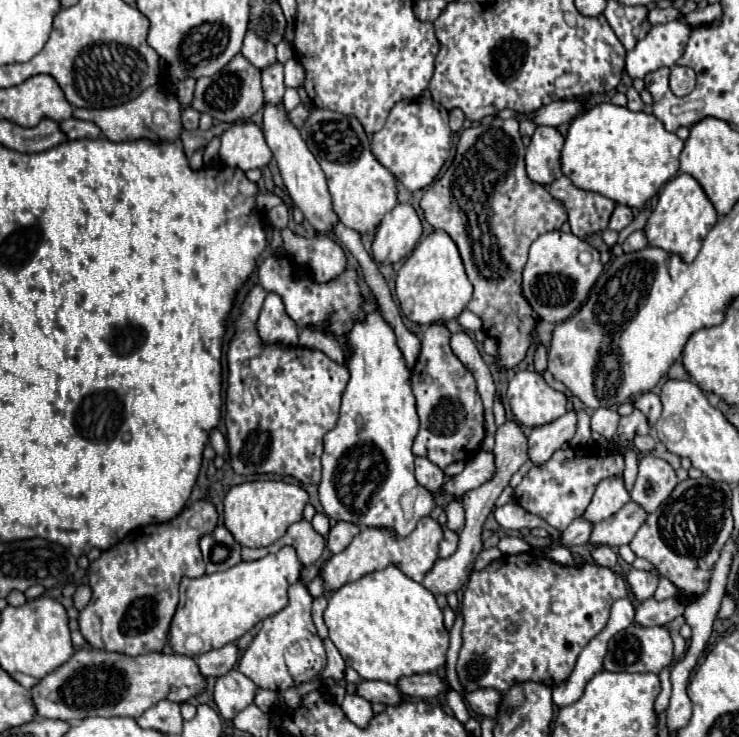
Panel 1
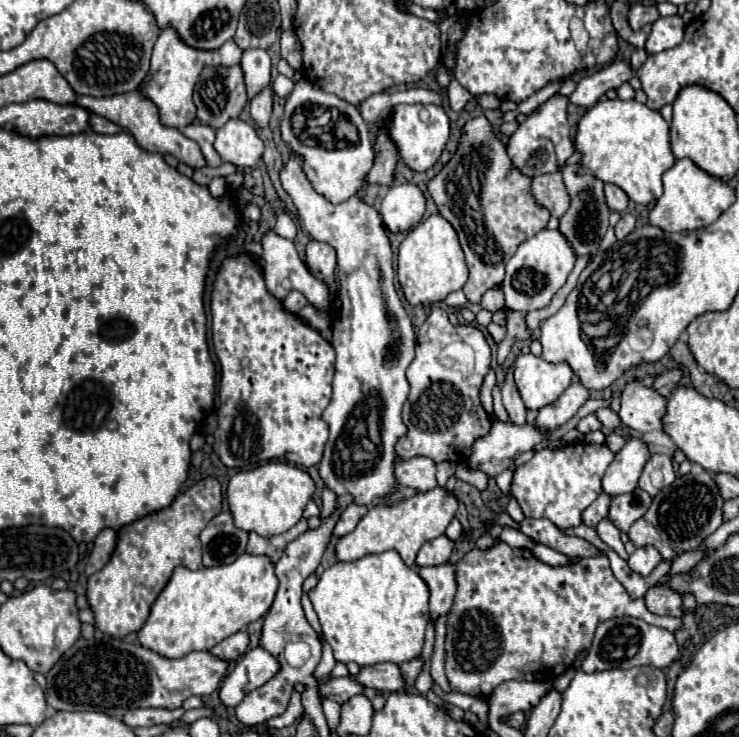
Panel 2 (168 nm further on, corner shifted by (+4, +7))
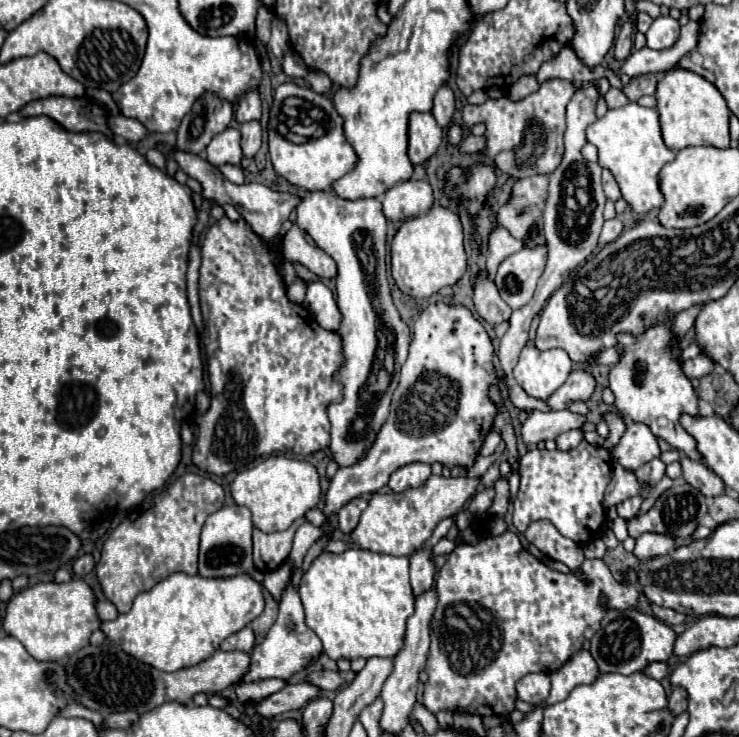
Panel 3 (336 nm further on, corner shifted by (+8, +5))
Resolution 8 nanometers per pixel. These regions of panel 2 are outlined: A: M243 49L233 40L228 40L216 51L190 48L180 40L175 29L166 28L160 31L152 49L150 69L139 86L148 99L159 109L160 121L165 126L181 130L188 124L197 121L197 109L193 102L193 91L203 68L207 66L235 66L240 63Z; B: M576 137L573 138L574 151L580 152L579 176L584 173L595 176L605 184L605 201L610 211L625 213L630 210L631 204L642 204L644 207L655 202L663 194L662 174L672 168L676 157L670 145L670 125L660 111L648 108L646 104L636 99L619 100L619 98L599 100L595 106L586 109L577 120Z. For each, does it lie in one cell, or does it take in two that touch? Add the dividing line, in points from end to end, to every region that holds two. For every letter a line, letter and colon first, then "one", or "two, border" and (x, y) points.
A: one
B: two, border (605, 184), (614, 183), (617, 185), (627, 196), (630, 204)

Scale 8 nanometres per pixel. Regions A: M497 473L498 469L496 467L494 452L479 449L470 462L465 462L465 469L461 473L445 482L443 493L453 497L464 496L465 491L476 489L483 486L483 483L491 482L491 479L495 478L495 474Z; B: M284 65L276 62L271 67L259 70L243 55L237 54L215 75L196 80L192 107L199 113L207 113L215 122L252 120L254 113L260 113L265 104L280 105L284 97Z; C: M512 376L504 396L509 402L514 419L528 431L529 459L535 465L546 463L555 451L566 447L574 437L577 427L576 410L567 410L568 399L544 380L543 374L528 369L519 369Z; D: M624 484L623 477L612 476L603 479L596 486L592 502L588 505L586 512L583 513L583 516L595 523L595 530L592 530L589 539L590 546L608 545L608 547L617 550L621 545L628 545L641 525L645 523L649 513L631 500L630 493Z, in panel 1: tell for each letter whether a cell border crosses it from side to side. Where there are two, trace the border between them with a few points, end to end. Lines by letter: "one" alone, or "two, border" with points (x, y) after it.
A: one
B: two, border (261, 70), (260, 83), (265, 103)
C: two, border (567, 410), (551, 421), (534, 426), (529, 430)
D: two, border (630, 501), (626, 502), (616, 512), (595, 524)

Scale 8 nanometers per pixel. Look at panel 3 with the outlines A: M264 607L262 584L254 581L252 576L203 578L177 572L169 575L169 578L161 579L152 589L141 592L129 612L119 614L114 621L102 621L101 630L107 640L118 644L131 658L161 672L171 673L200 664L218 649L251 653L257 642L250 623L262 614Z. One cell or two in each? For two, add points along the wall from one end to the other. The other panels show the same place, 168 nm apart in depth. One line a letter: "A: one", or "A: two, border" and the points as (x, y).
A: two, border (249, 624), (228, 635), (219, 644), (219, 648)

